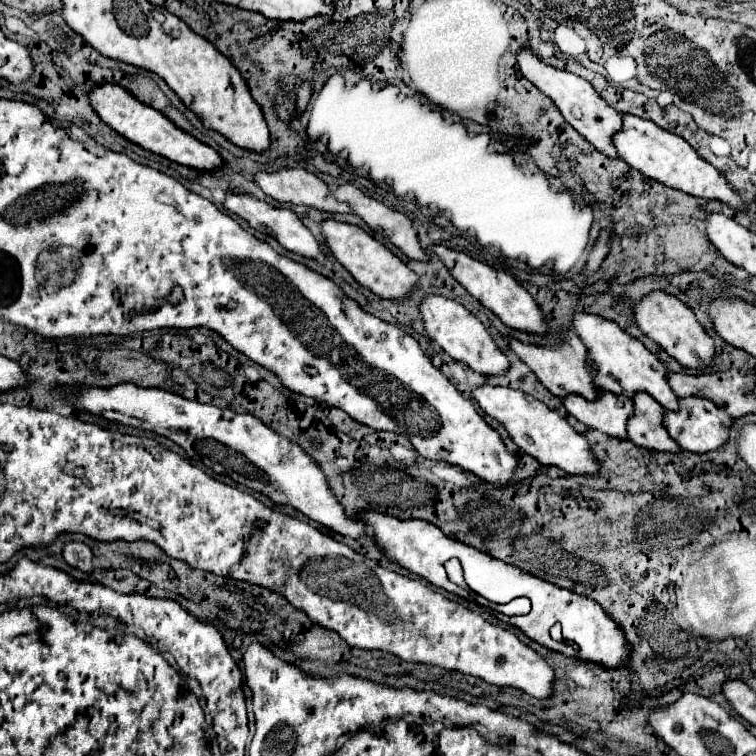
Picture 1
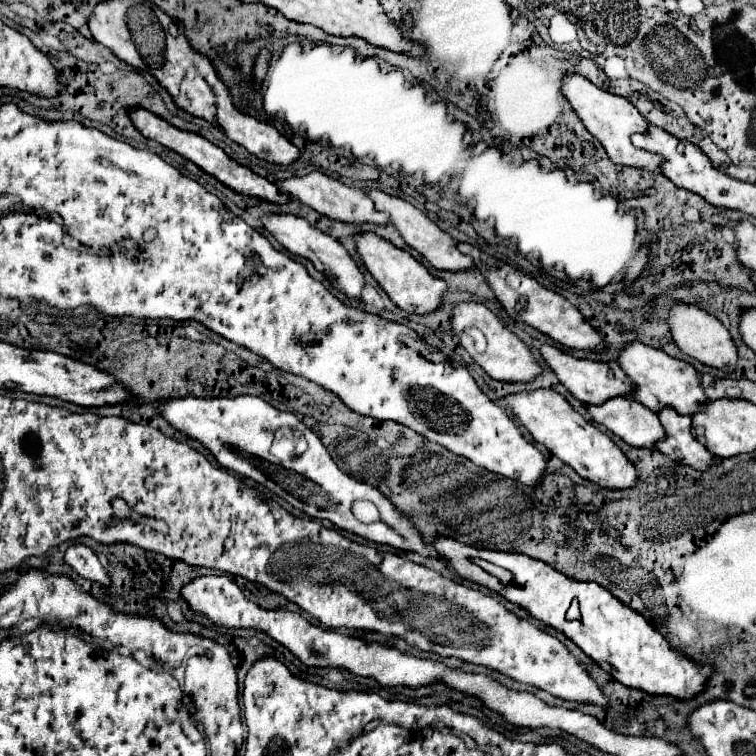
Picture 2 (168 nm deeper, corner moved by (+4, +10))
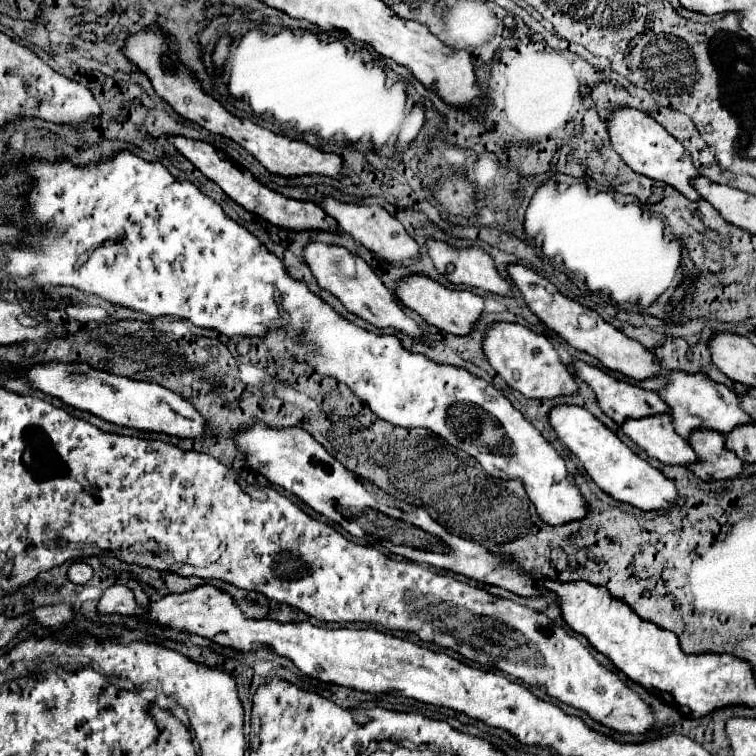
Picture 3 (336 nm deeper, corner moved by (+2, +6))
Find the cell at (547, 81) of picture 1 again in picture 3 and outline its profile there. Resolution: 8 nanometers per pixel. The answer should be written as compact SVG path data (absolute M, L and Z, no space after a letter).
M617 107L617 109L611 111L611 115L605 123L607 123L611 147L635 173L671 185L691 201L701 199L699 193L695 193L695 189L689 185L689 181L699 175L695 165L691 163L689 153L653 117L649 117L643 111L631 109L631 107Z

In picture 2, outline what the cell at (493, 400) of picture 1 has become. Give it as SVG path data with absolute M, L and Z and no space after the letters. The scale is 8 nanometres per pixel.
M537 389L531 393L517 393L503 399L527 427L531 437L545 445L551 455L573 467L583 479L603 487L603 489L631 489L639 483L635 465L625 457L625 453L591 421L583 419L569 401L553 389Z

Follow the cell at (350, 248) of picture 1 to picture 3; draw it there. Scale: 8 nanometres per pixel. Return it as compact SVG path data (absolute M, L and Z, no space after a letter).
M407 275L399 279L395 287L395 295L405 307L419 313L429 325L435 325L437 329L451 335L467 335L483 311L483 299L479 295L471 291L447 289L427 275Z

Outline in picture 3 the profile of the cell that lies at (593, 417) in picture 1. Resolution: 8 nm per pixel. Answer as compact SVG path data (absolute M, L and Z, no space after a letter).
M665 413L641 419L627 419L619 427L649 457L659 459L665 465L685 465L697 461L691 445L675 433L671 417Z

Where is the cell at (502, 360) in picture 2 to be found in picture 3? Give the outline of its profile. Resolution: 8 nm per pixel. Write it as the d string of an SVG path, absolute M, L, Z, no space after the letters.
M491 323L483 335L483 353L489 365L503 377L503 381L515 391L531 399L569 395L577 391L575 379L569 369L559 361L557 351L547 341L547 337L529 331L515 323Z

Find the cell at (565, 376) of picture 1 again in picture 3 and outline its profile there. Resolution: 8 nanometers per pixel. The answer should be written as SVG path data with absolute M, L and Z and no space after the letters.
M573 361L569 367L571 367L571 371L573 371L573 375L575 375L577 379L585 381L585 383L593 389L595 399L597 399L601 411L603 411L607 417L611 417L615 423L621 423L621 421L625 421L627 417L639 419L639 417L647 417L647 415L667 413L667 411L669 411L669 407L667 407L667 405L657 397L657 393L653 393L653 391L647 391L647 389L641 389L641 387L637 387L637 385L619 381L619 379L607 375L605 371L593 367L593 365L587 365L587 363L583 363L583 361Z

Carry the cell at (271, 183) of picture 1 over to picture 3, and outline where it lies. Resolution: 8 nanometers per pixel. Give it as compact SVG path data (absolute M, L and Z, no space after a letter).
M325 195L319 205L329 217L333 217L337 221L337 227L341 231L351 235L355 241L363 243L367 249L377 253L381 259L387 259L389 263L397 263L397 265L407 265L411 259L417 257L419 245L409 237L405 227L393 215L389 215L381 205L341 203L341 201L337 201L337 199L329 197L329 195Z

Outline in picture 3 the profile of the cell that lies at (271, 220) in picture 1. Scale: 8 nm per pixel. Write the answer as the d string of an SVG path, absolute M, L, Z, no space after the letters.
M309 243L303 247L303 259L309 265L311 273L315 275L319 287L331 291L345 305L345 309L351 311L353 315L357 315L381 329L393 327L411 337L421 337L419 325L401 311L401 305L397 303L395 295L383 285L383 281L375 275L375 271L359 255L353 255L345 247L339 247L339 245Z

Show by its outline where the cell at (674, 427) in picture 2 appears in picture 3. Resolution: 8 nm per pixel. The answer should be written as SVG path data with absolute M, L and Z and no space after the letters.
M695 429L689 435L689 445L697 453L697 461L685 467L703 481L731 479L737 477L743 469L743 463L735 457L735 453L723 447L723 435L719 433Z

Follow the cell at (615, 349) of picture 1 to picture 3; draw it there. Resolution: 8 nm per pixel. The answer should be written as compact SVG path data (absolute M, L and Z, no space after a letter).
M669 371L667 383L657 391L657 395L667 403L671 423L681 437L689 437L693 429L713 429L719 433L729 433L729 429L753 421L745 411L739 409L737 395L721 383L711 381L705 373L683 373Z

